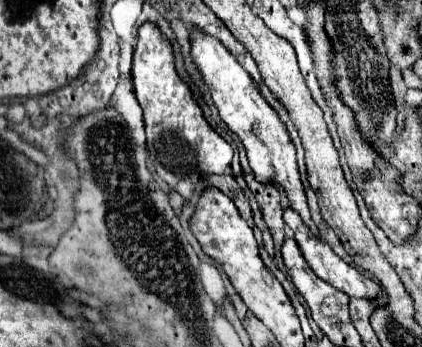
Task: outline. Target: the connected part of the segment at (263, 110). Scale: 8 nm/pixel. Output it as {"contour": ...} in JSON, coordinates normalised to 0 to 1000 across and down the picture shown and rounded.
{"contour":[[[472,78],[448,84],[448,118],[453,118],[453,170],[467,187],[467,205],[476,210],[486,245],[500,262],[500,285],[519,320],[519,337],[538,354],[538,366],[571,401],[571,412],[585,429],[590,476],[604,499],[604,516],[618,527],[666,527],[675,550],[685,556],[685,597],[699,602],[723,648],[732,648],[746,671],[751,654],[737,637],[723,550],[713,533],[709,487],[704,487],[704,458],[699,458],[699,424],[694,406],[680,383],[680,366],[652,326],[652,314],[628,291],[618,274],[609,239],[595,228],[595,216],[566,187],[562,164],[505,101],[491,101]]]}

